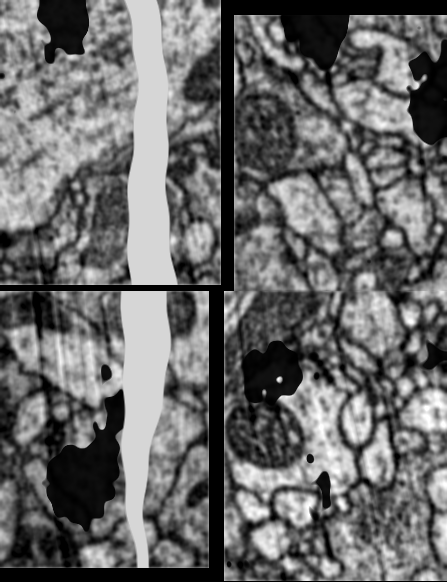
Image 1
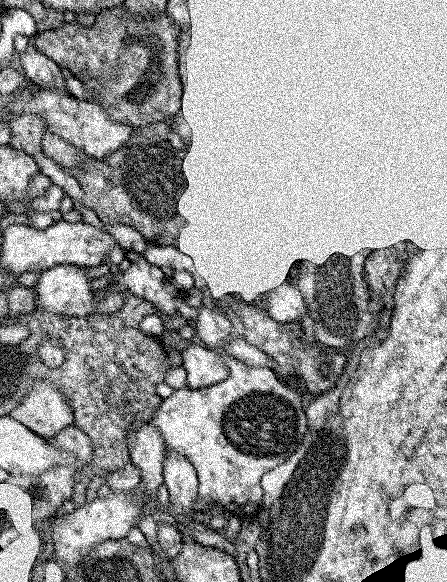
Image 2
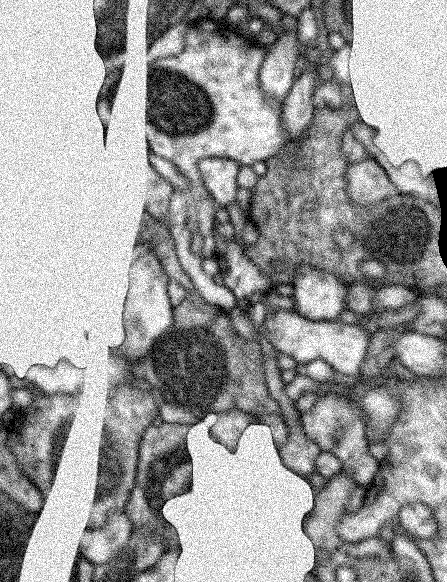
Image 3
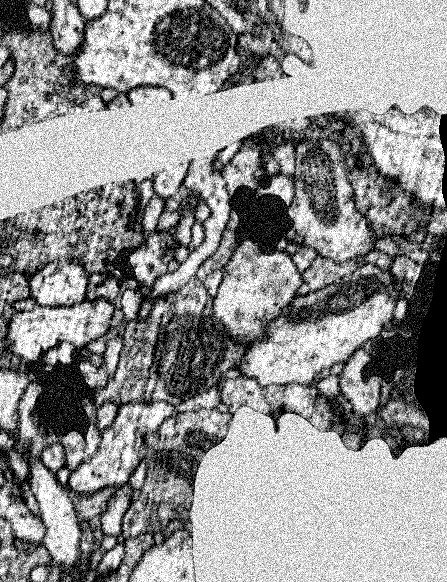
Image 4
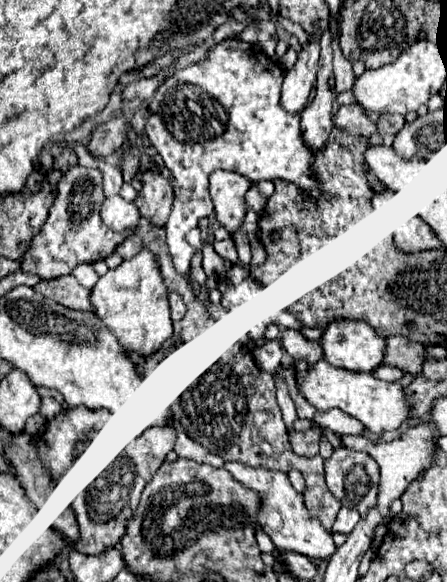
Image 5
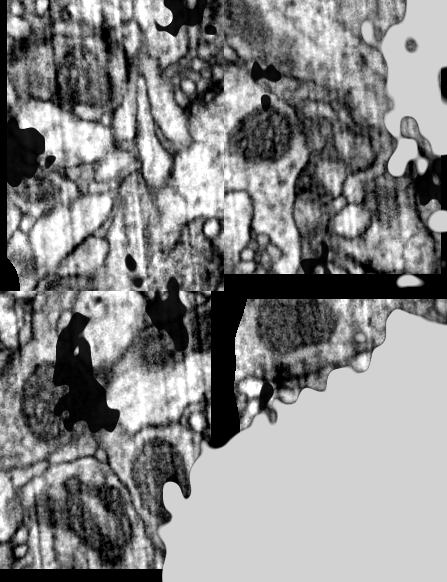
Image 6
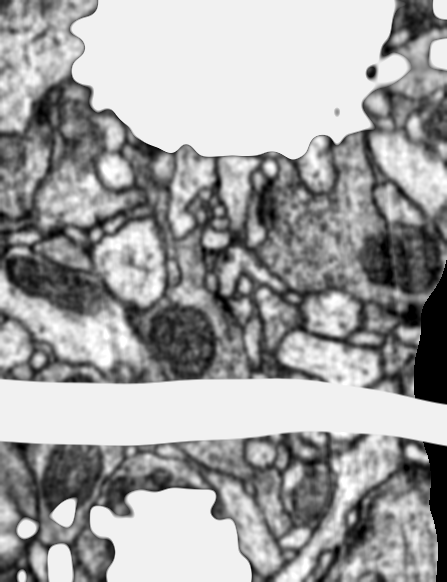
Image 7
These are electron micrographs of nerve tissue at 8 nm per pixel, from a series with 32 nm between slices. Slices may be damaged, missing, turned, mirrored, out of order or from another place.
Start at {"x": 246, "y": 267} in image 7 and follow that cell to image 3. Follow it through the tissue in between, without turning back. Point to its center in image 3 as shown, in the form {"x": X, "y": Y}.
{"x": 239, "y": 275}

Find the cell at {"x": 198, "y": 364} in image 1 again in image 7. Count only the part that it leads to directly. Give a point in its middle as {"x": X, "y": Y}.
{"x": 131, "y": 261}

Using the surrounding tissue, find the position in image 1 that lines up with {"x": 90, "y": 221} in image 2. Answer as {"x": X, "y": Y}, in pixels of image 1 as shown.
{"x": 349, "y": 121}

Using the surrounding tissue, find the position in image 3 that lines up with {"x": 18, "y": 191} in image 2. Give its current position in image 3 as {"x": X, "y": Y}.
{"x": 328, "y": 404}

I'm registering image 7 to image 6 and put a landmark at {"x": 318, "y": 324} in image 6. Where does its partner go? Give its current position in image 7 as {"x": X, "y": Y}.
{"x": 380, "y": 265}

